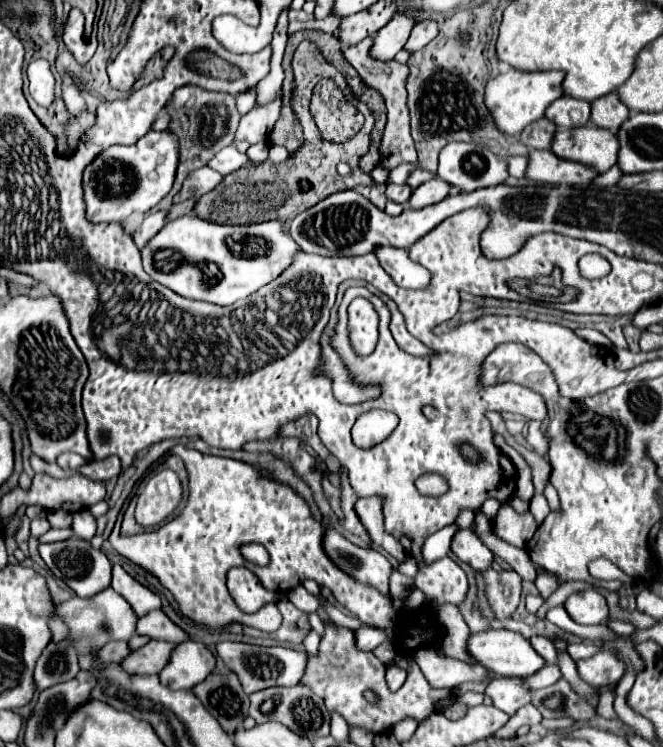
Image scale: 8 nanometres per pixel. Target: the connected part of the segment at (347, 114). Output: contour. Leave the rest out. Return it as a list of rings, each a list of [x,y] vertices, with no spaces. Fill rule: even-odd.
[[[321,79],[313,89],[311,113],[323,135],[333,143],[345,143],[363,127],[363,115],[331,81]]]

